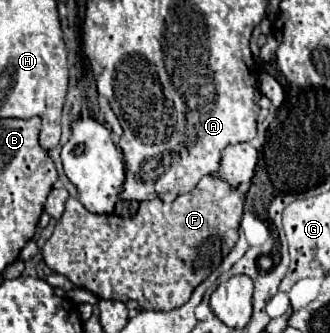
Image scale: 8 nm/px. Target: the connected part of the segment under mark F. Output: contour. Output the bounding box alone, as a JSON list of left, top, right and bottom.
[43,175,241,311]

